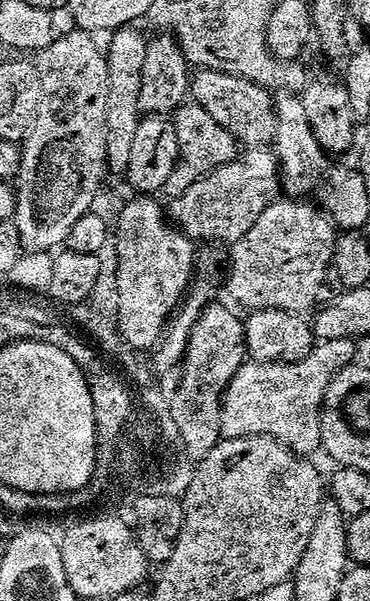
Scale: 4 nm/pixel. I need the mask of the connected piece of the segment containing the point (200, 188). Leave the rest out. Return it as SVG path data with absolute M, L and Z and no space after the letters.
M260 146L253 147L251 150L253 152L248 152L245 156L243 153L237 163L228 164L224 168L218 168L215 172L207 173L203 178L197 179L200 180L197 184L190 185L173 202L172 212L170 208L171 223L193 242L223 242L225 245L234 246L246 234L250 234L254 222L258 222L258 218L266 214L268 207L276 203L282 192L281 169L278 167L277 155L272 150L263 152L265 149Z

